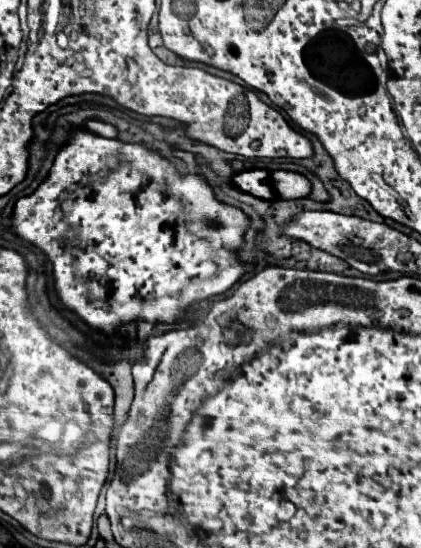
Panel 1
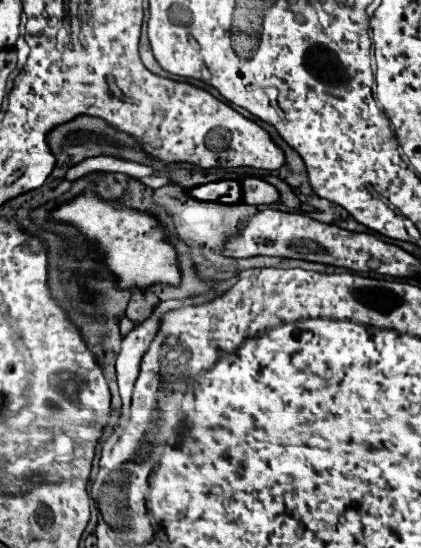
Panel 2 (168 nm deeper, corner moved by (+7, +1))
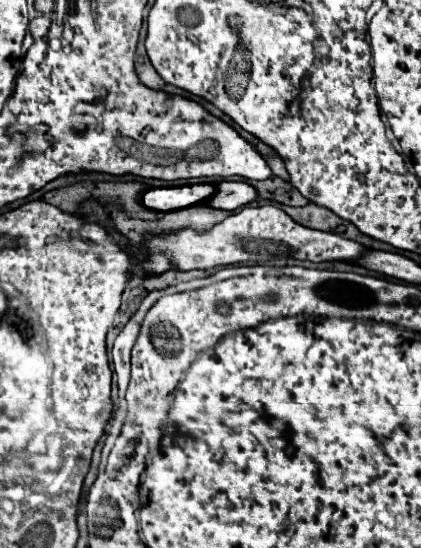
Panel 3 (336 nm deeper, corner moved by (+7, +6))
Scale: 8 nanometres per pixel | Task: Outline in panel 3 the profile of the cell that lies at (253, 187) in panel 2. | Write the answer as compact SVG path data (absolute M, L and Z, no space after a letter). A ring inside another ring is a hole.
M224 180L224 182L216 184L216 192L204 204L210 208L216 208L216 210L234 212L234 210L238 210L254 200L256 200L256 192L250 184Z

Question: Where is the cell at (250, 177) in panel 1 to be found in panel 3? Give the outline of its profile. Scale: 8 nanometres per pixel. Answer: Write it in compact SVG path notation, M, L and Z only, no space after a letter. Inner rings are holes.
M186 184L174 188L152 188L140 194L142 206L156 210L156 212L172 212L180 208L188 208L194 204L204 202L212 196L212 184Z

